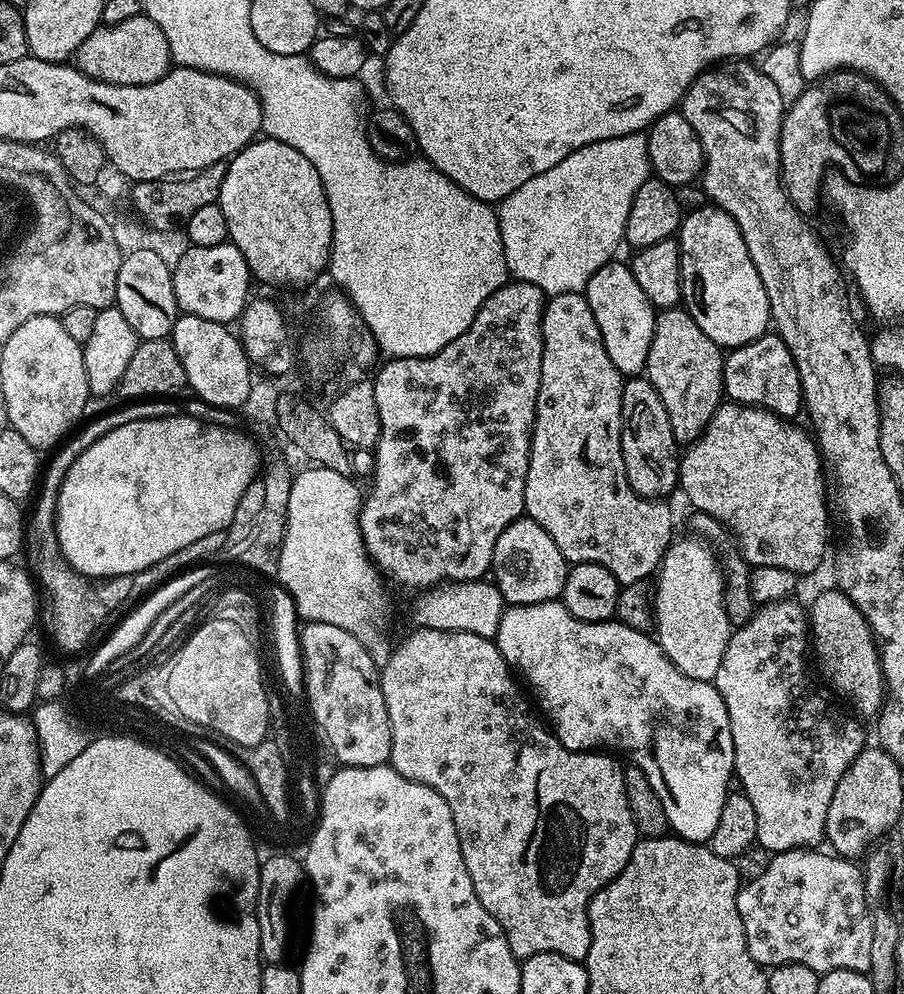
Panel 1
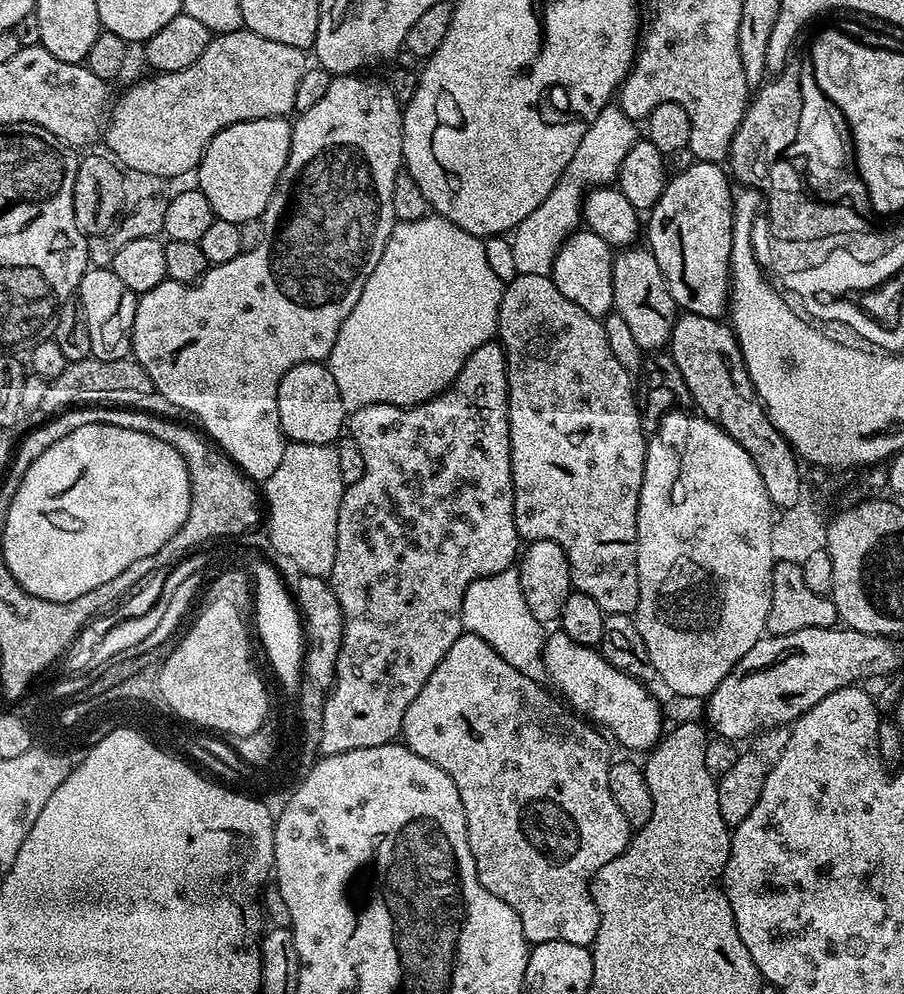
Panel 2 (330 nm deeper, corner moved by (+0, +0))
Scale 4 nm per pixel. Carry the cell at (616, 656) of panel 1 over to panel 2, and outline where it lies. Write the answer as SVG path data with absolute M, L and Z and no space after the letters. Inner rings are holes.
M562 631L553 632L544 641L542 663L547 679L556 683L555 691L581 717L609 733L612 731L622 747L651 749L660 740L662 727L660 704L644 689L647 687L630 674L622 674L622 670L610 666L595 647L574 642L574 638Z

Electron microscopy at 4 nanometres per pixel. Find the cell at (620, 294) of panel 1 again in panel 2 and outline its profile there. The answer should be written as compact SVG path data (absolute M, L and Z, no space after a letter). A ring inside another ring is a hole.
M577 230L561 244L556 257L554 266L551 270L552 281L570 302L577 306L582 306L586 314L603 318L613 311L612 303L614 302L614 274L612 273L612 258L614 255L613 248L598 234L587 230Z

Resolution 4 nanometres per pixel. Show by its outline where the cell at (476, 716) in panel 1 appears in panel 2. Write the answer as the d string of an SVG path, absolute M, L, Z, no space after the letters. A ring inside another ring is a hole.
M465 631L446 650L446 658L434 666L434 674L426 678L426 686L418 690L418 698L410 702L410 710L406 710L406 718L402 729L403 743L414 754L426 758L426 762L434 762L438 770L450 774L450 782L458 786L458 798L462 798L462 806L466 814L466 830L470 838L470 854L474 854L474 866L478 870L478 882L494 894L494 898L502 898L514 914L518 914L518 922L522 922L522 934L529 945L542 942L574 942L574 946L588 948L596 941L600 915L592 901L592 880L606 866L606 862L614 862L626 850L630 839L630 829L622 810L614 802L614 794L610 794L610 774L608 766L608 744L604 741L605 733L597 730L587 719L581 718L575 711L569 710L551 691L543 688L540 680L531 680L520 670L514 670L490 642L478 638L473 632Z

